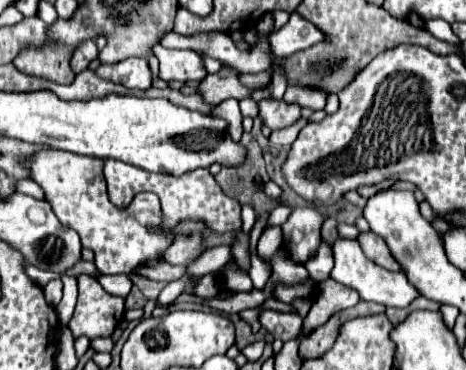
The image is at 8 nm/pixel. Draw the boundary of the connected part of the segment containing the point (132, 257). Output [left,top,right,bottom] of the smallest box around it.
[28,151,170,275]

